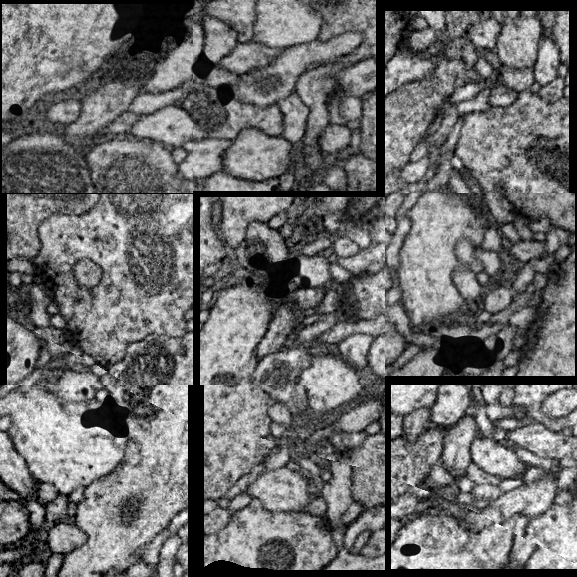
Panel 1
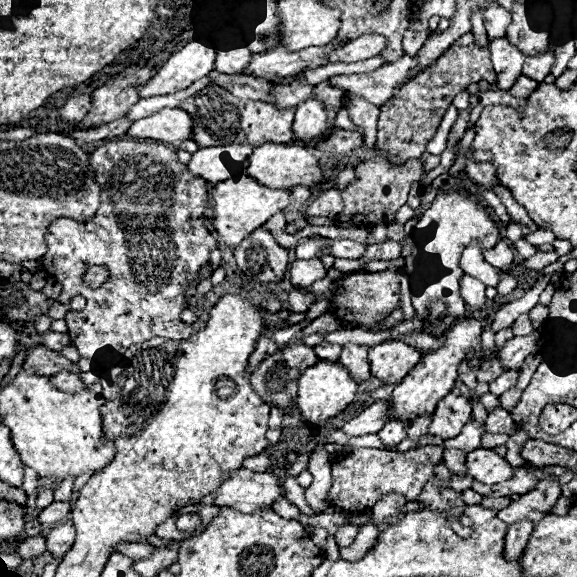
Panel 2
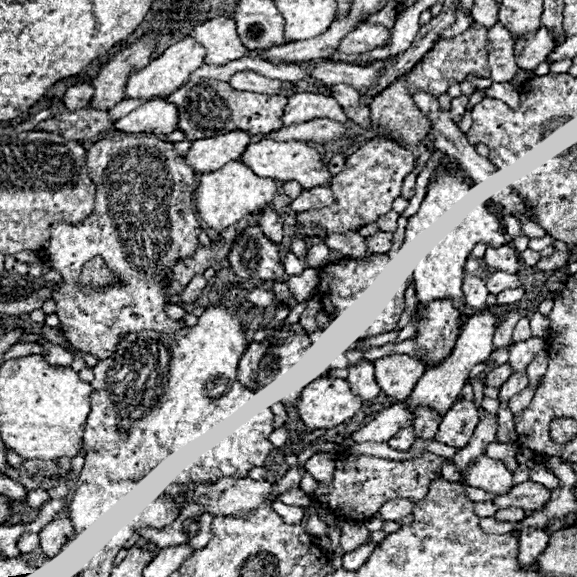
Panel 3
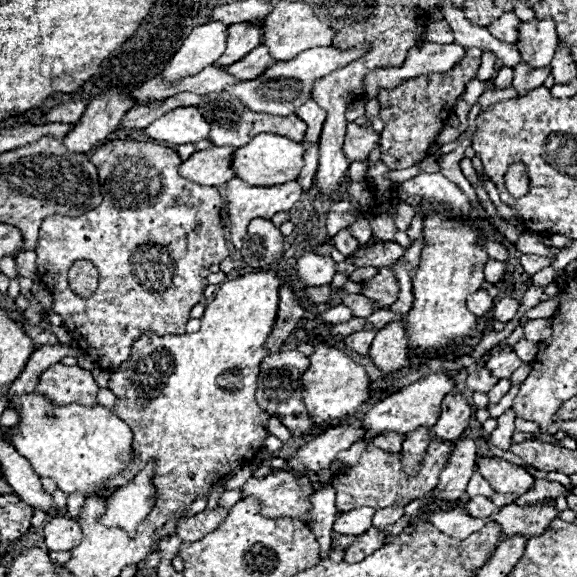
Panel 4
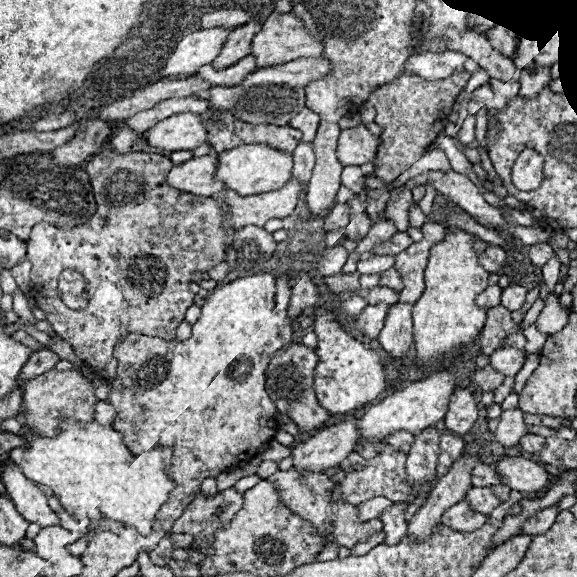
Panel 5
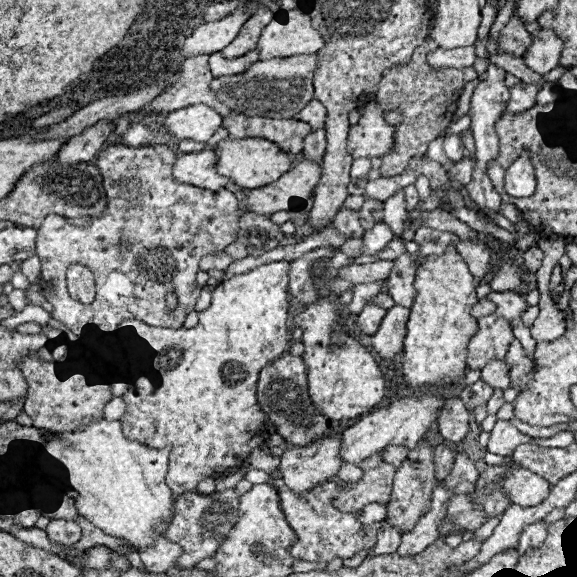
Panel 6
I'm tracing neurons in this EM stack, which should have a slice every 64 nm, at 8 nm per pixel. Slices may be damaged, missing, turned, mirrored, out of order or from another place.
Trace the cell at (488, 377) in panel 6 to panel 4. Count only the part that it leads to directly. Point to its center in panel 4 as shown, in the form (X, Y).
(503, 364)

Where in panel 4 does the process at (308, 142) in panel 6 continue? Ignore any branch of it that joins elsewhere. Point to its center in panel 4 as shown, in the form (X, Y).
(311, 160)

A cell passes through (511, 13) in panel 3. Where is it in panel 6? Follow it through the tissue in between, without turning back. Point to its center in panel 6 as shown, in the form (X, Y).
(545, 55)

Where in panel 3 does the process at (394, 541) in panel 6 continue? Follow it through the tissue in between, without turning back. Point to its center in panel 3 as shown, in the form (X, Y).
(394, 512)

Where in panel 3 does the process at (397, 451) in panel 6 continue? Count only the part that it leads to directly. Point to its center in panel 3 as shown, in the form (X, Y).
(405, 440)

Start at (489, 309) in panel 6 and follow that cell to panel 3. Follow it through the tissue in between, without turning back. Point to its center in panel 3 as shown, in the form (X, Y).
(475, 293)

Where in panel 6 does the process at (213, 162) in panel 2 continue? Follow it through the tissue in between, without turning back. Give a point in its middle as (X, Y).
(199, 170)

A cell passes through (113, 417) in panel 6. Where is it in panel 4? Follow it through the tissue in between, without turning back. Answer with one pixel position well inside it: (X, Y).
(106, 398)

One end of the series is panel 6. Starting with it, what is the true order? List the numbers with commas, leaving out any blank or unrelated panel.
6, 5, 4, 1, 2, 3

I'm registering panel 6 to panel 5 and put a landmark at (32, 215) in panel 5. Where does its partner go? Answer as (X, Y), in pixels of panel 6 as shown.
(40, 207)

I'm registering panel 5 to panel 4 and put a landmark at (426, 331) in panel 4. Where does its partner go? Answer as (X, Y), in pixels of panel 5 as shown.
(434, 323)

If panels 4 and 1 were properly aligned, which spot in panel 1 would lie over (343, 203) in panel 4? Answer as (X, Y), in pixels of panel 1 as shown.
(343, 204)

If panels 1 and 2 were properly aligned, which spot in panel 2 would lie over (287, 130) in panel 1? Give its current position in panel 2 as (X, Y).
(303, 136)

